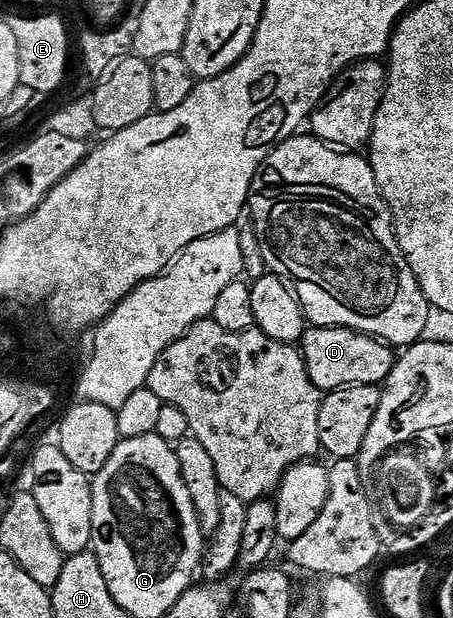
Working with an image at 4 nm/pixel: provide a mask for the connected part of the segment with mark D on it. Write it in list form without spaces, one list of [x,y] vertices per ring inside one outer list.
[[[307,327],[306,335],[300,341],[300,351],[306,359],[308,378],[312,378],[314,385],[323,393],[365,384],[385,385],[396,359],[395,349],[391,345],[376,336],[353,332],[350,328]]]

